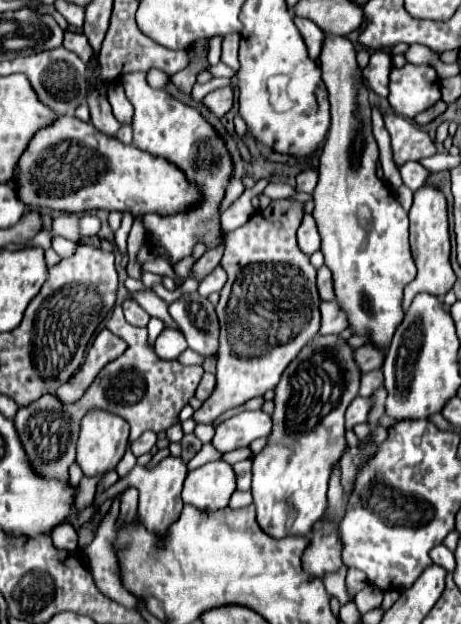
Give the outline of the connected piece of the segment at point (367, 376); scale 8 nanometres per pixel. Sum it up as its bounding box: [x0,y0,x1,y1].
[360,371,382,395]

